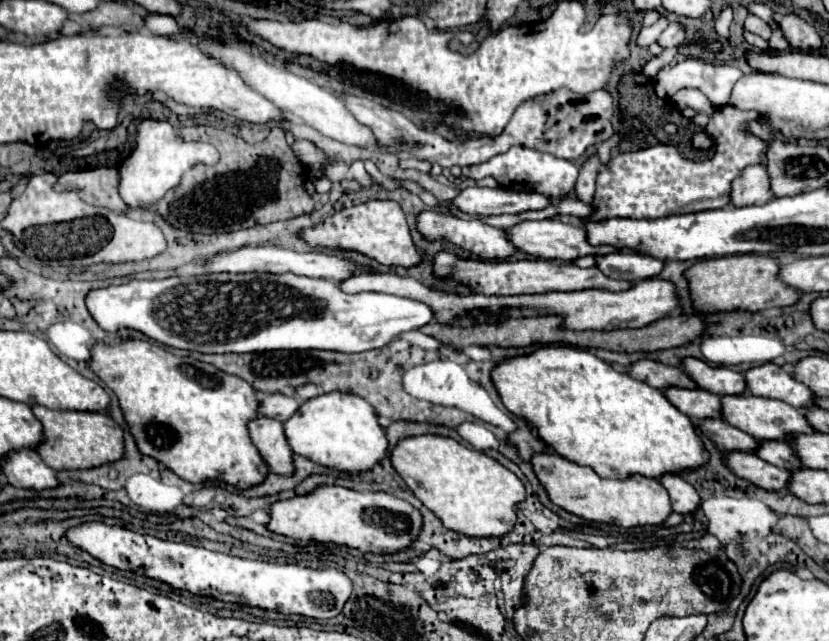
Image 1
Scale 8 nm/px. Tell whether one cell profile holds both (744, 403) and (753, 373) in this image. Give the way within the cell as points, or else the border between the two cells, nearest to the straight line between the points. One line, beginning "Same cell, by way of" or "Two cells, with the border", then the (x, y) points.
Two cells, with the border (747, 392), (760, 397), (779, 399), (796, 409), (803, 410)

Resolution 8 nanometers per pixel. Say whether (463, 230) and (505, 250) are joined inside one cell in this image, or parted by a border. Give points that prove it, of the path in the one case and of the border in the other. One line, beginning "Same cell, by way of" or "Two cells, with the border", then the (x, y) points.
Same cell, by way of (484, 237)

